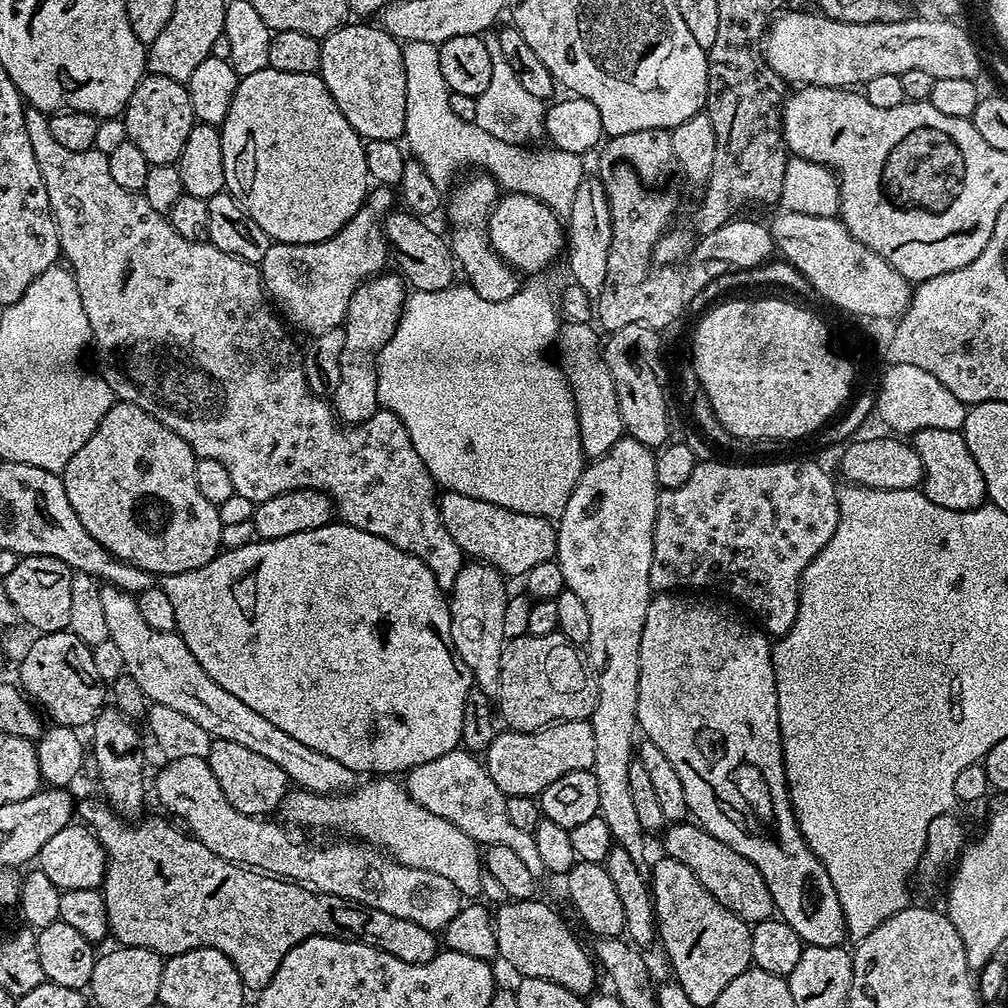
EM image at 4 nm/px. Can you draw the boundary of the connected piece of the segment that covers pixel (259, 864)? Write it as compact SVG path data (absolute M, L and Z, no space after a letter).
M205 758L168 760L165 765L156 776L156 796L160 799L161 806L169 808L173 817L188 821L189 833L201 840L214 854L218 854L218 858L257 872L279 876L281 880L291 880L293 884L302 884L313 892L324 892L327 896L337 896L343 900L374 906L374 910L394 914L394 918L418 922L418 926L437 934L443 933L450 920L460 912L462 897L458 886L442 878L442 874L430 874L430 870L418 870L414 866L400 864L387 852L355 838L311 840L308 837L311 835L299 826L271 824L271 819L242 814L242 810L234 810L226 794L222 794L222 786L218 786L218 778L214 778L214 770L210 770Z

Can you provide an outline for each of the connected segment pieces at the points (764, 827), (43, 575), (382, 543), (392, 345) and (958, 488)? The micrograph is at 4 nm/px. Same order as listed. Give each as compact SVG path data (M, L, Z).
M656 594L648 604L646 626L642 626L642 642L640 643L638 714L636 715L639 731L650 742L654 742L654 746L658 746L658 750L662 750L662 754L666 754L666 759L674 765L674 770L686 789L686 802L691 819L700 827L705 828L711 836L718 838L718 842L726 842L730 850L742 854L742 858L758 866L758 874L762 874L762 878L766 878L766 886L770 886L772 907L778 913L779 919L786 921L805 945L841 947L849 939L846 918L842 914L842 902L838 902L838 894L834 890L834 882L830 882L830 874L826 866L822 866L822 862L804 841L804 835L796 821L792 799L788 793L788 779L784 769L784 747L778 722L778 690L772 665L772 644L769 637L755 623L747 624L746 621L739 620L734 613L719 608L714 601L699 600L696 596L699 595Z
M26 556L20 559L18 566L3 577L2 586L6 590L6 598L14 604L14 610L21 621L37 633L62 632L70 622L70 582L73 569L53 556Z
M333 522L321 528L306 530L302 534L290 534L290 538L274 538L273 540L256 538L253 539L252 543L243 544L240 548L221 551L210 562L206 562L206 566L198 566L194 570L186 570L173 576L163 577L162 587L166 598L170 598L170 602L174 606L176 631L186 642L186 646L190 646L190 654L194 654L194 658L198 658L202 670L206 670L206 674L210 674L210 678L214 678L214 682L218 682L218 686L222 686L222 690L230 690L230 694L234 694L234 698L246 702L246 706L250 706L250 710L258 710L258 714L262 714L262 718L267 718L268 721L274 722L274 726L286 730L286 734L290 734L290 738L298 738L298 742L302 742L302 746L310 746L310 750L318 750L318 754L326 754L330 758L342 762L342 766L346 766L351 772L357 774L363 774L363 772L372 772L368 774L396 774L392 772L407 774L412 768L422 766L422 762L434 762L434 758L442 758L442 754L461 747L462 710L466 702L466 694L474 685L470 670L452 648L450 610L448 609L445 589L438 586L438 582L434 578L430 566L426 566L426 562L422 562L414 554L406 554L406 550L398 550L398 546L394 546L386 538L378 538L366 530L358 530L354 526L343 522Z
M540 278L521 286L510 298L502 298L502 302L490 302L490 298L482 298L471 286L451 286L432 293L413 291L407 297L404 315L401 316L390 342L382 349L378 357L378 398L381 405L406 426L410 434L410 442L414 450L418 450L418 458L426 466L441 489L458 494L466 494L470 498L478 498L482 502L494 502L494 506L502 506L506 510L514 510L518 514L534 514L559 518L566 510L566 502L570 502L570 494L580 481L580 474L586 467L586 457L582 450L582 442L578 438L578 414L574 406L574 398L570 386L566 382L563 371L555 359L548 357L548 347L553 347L558 336L558 308L554 296L548 293L546 285Z
M922 430L915 433L914 447L922 460L922 491L930 502L959 512L969 512L985 503L988 495L986 482L982 478L982 470L978 470L978 462L974 462L974 454L970 454L966 446L963 431Z

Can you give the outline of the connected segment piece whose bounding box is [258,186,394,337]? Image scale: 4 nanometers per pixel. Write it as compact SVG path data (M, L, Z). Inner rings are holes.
M376 186L369 191L366 199L364 199L364 205L358 210L358 214L354 214L354 218L350 218L350 222L346 222L346 226L342 226L342 230L335 232L330 238L326 238L322 242L314 242L313 244L278 244L273 242L270 246L270 250L266 250L266 258L262 258L262 262L259 264L260 276L264 279L264 291L270 297L271 303L275 305L277 309L286 317L289 325L301 328L304 332L312 332L313 337L317 337L323 334L326 330L331 328L338 328L343 325L346 314L348 313L348 307L350 306L350 298L354 298L354 294L358 290L358 286L363 284L365 280L369 280L371 276L379 276L385 271L384 268L390 264L390 247L389 243L385 239L383 223L385 216L393 211L394 205L392 205L392 196L394 200L394 192L391 187L388 186Z

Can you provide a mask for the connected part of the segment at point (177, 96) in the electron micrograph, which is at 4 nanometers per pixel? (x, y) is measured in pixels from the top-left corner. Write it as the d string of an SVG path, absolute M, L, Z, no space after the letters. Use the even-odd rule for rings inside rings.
M145 75L134 94L130 94L122 113L122 123L126 139L142 150L149 165L176 164L194 123L187 87L174 78Z

